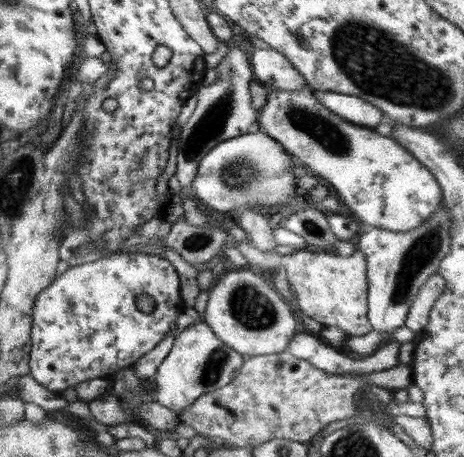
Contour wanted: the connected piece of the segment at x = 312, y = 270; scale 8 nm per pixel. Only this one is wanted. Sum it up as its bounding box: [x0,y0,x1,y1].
[233,240,372,336]

